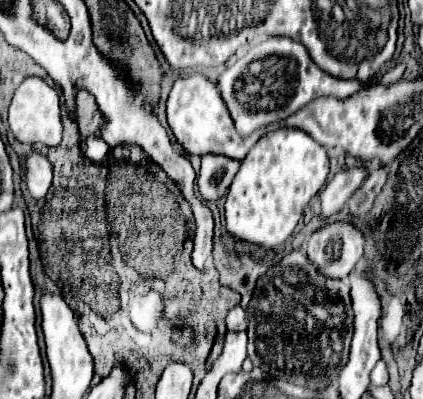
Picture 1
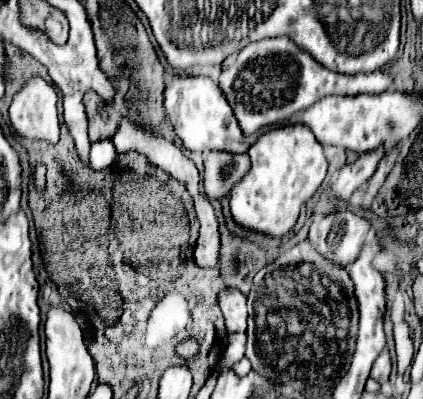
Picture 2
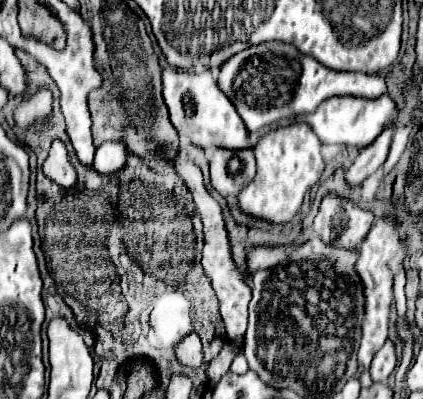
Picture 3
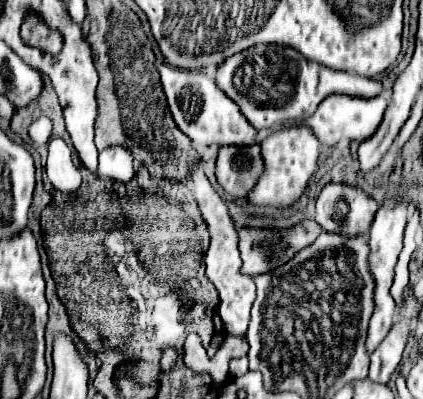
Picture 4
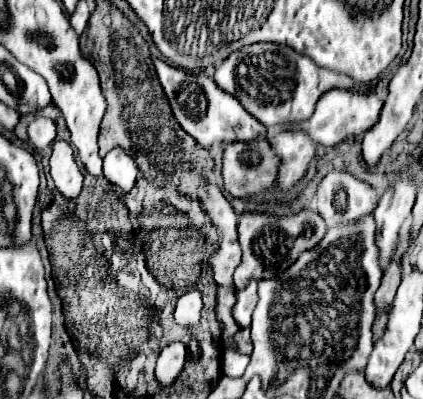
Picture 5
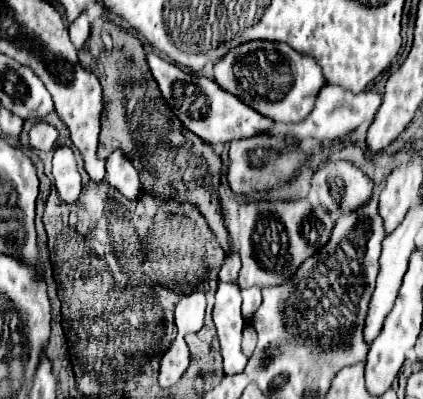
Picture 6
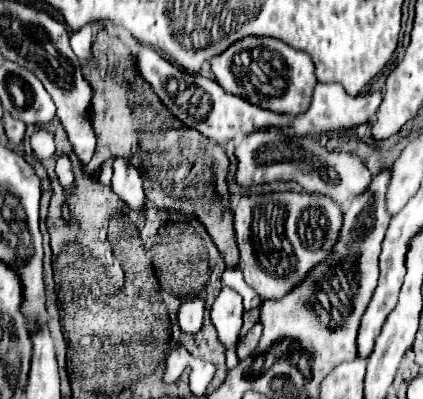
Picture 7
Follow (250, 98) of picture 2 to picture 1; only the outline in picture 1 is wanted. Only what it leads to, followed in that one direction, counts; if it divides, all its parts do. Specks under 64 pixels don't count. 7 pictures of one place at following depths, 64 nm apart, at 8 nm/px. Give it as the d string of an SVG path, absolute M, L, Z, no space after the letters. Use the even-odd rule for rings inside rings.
M270 38L262 44L256 44L250 48L248 54L244 54L234 66L226 68L226 72L218 78L218 90L234 118L236 130L242 136L252 134L254 130L268 126L272 122L282 122L296 110L304 108L308 102L320 98L320 96L336 96L336 98L348 98L362 90L364 86L376 86L376 84L394 84L404 74L404 64L398 64L390 68L382 78L370 78L366 82L354 78L344 80L326 74L320 70L314 60L308 56L308 50L290 38Z

